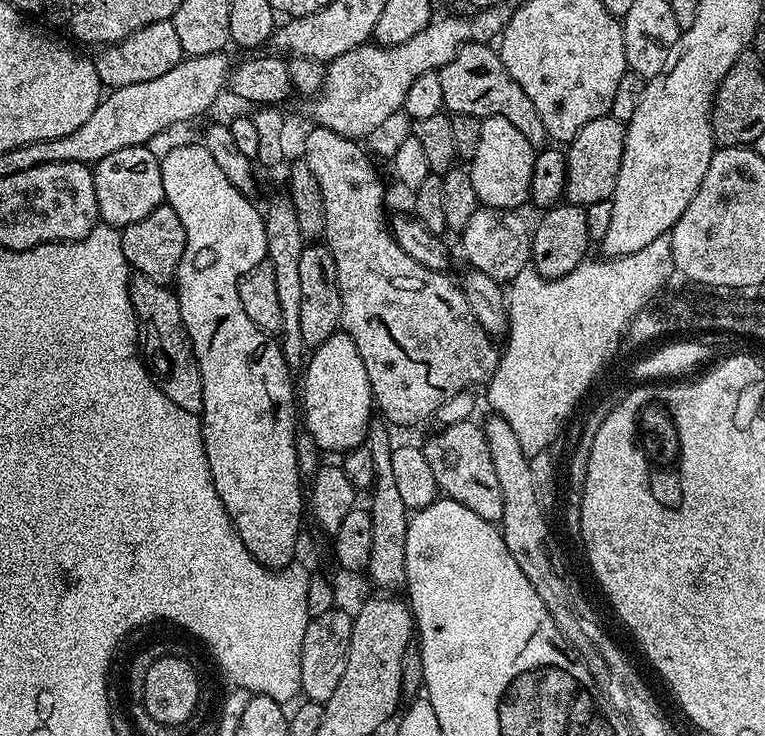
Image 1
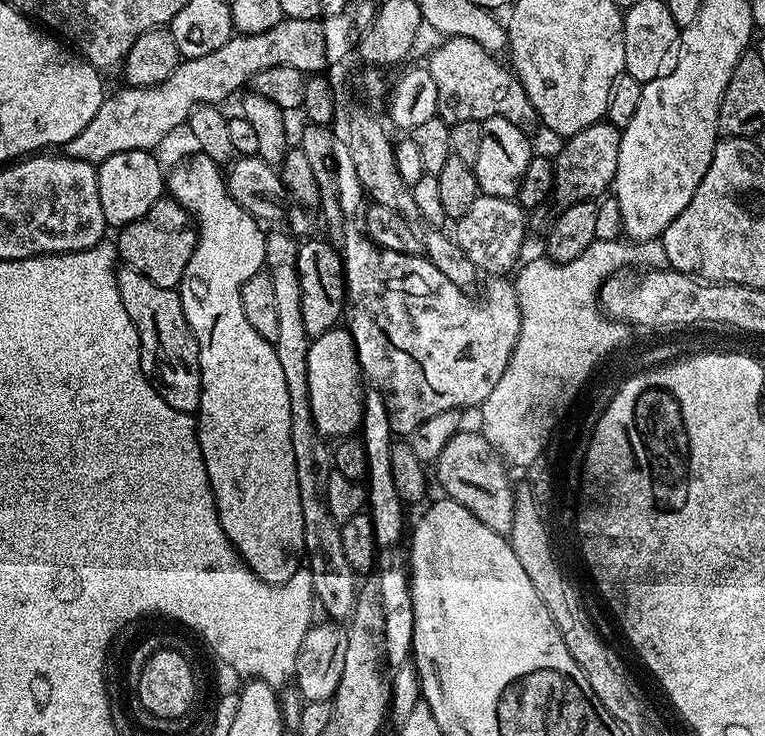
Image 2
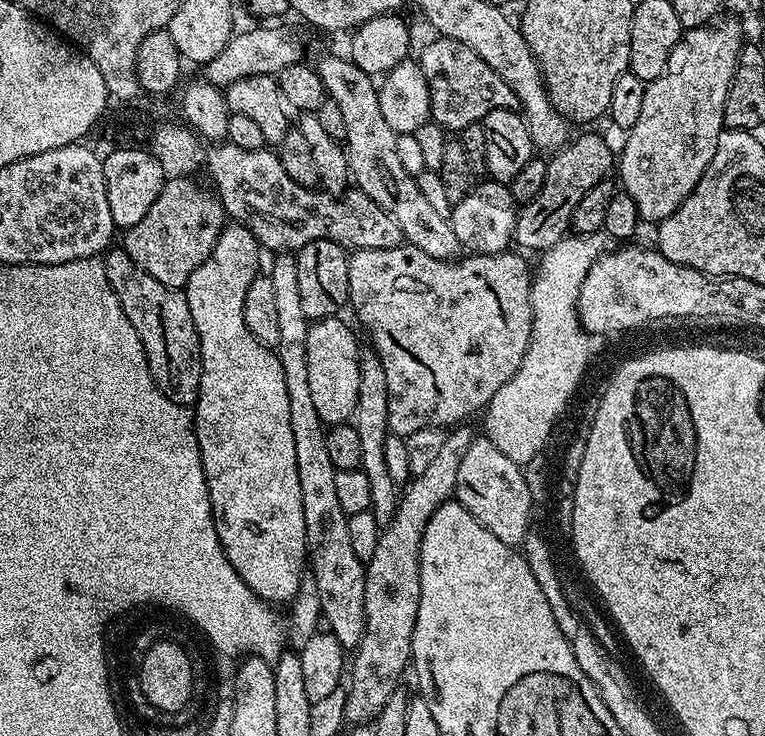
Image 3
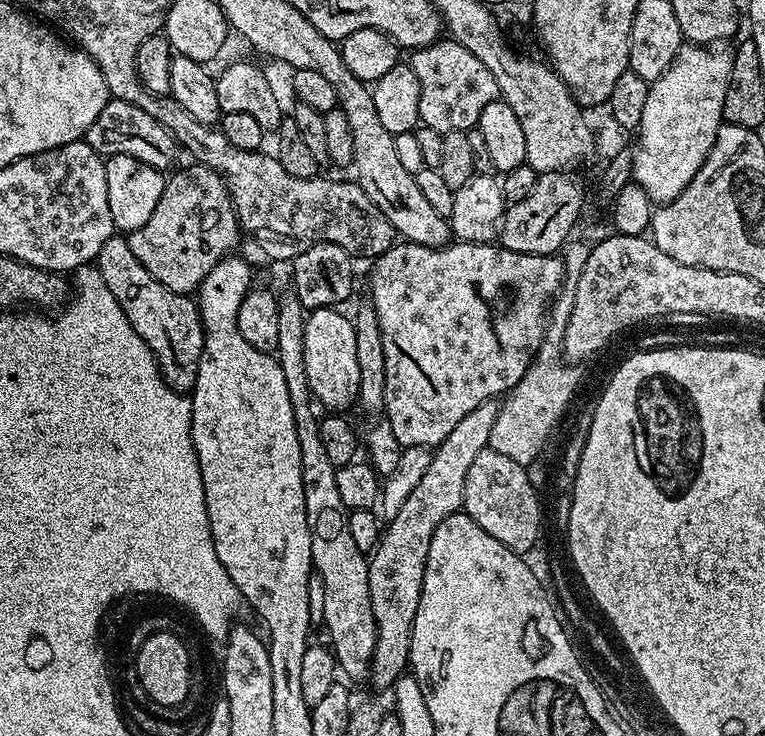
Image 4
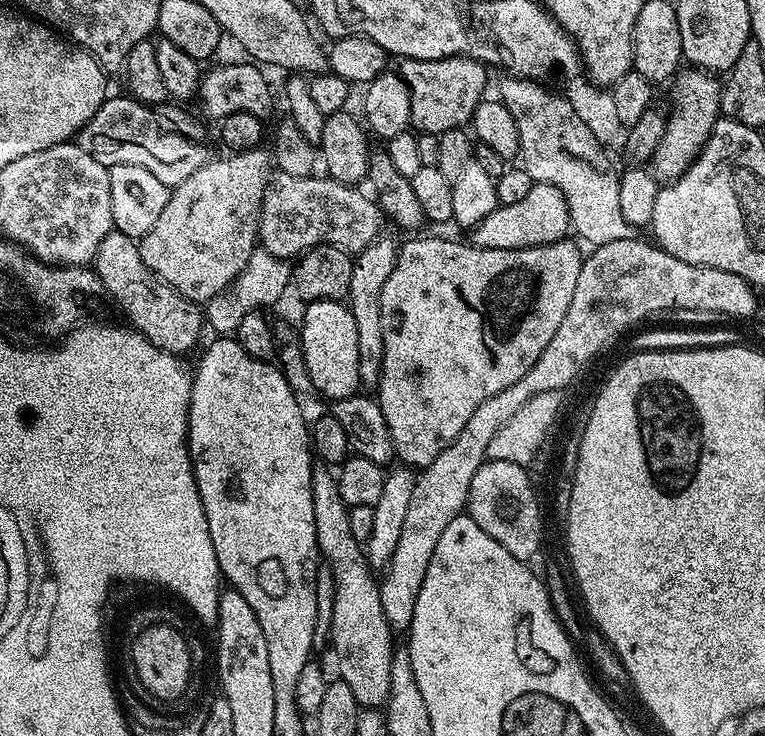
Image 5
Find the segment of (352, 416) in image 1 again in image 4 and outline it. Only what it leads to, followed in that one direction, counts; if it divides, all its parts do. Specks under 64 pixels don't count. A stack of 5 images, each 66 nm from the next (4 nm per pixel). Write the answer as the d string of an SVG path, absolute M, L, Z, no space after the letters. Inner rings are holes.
M314 308L304 322L306 378L313 397L328 410L353 407L358 394L358 358L354 358L354 326L351 319L336 308Z

